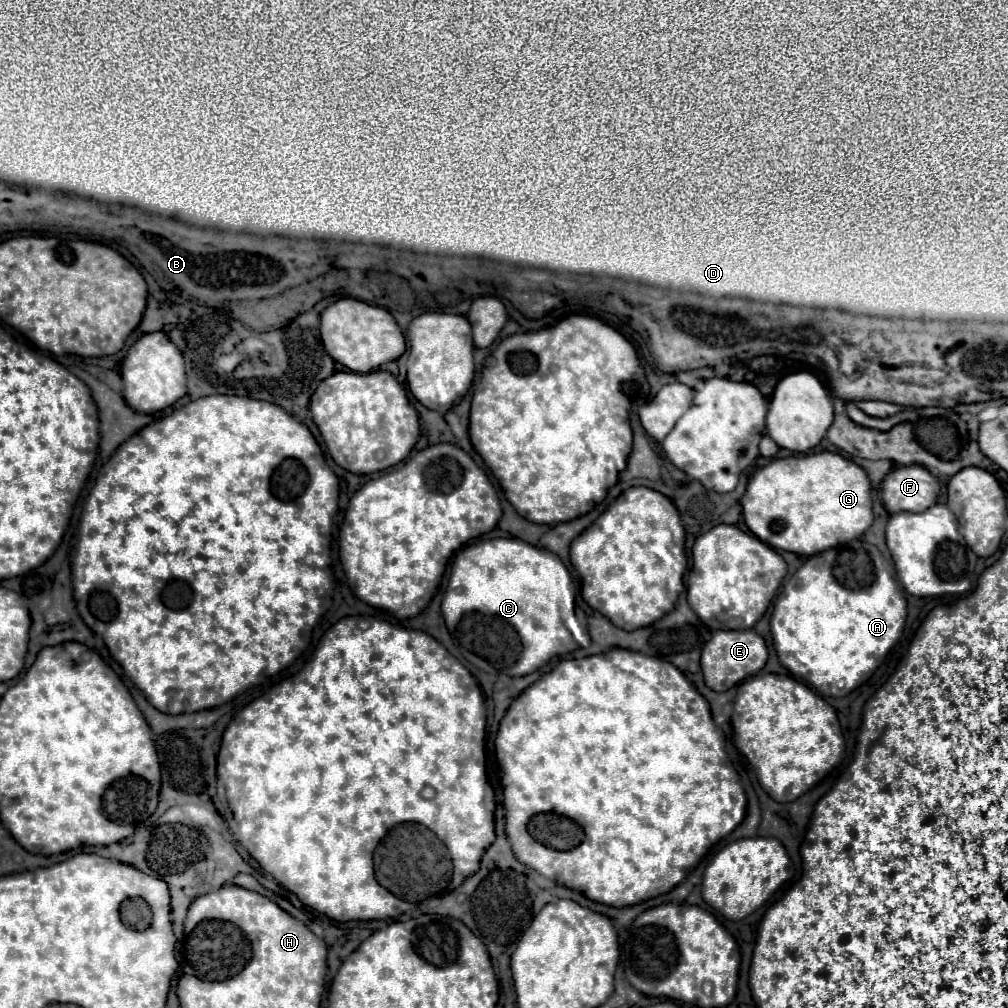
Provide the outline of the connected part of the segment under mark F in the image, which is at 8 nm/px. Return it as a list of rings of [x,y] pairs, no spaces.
[[[896,466],[882,480],[882,500],[890,514],[924,512],[938,496],[938,480],[922,466]]]

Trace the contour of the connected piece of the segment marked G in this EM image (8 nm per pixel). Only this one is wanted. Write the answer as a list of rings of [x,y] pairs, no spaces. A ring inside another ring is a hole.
[[[836,452],[798,454],[788,458],[776,458],[768,466],[758,468],[751,475],[746,494],[740,500],[744,522],[754,536],[772,548],[794,552],[800,556],[812,556],[828,548],[846,544],[862,536],[872,524],[872,498],[870,480],[866,472],[852,460],[842,458]]]

